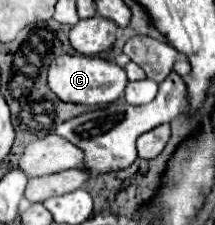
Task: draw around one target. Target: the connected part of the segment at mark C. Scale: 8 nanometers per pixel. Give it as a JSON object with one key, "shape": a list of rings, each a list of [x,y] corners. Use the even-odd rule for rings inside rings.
{"shape":[[[60,54],[48,66],[48,86],[64,102],[74,102],[84,106],[106,106],[106,104],[112,104],[124,92],[126,84],[128,84],[128,78],[124,68],[100,56]]]}

